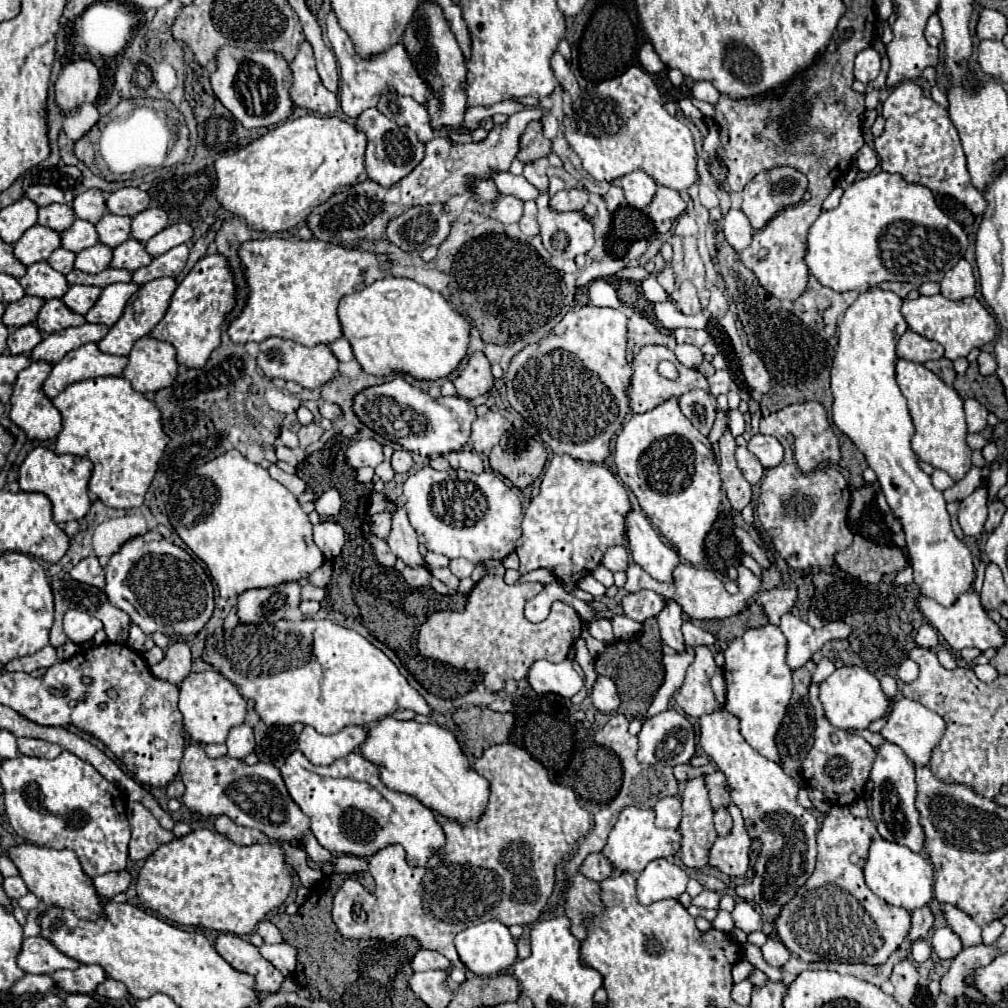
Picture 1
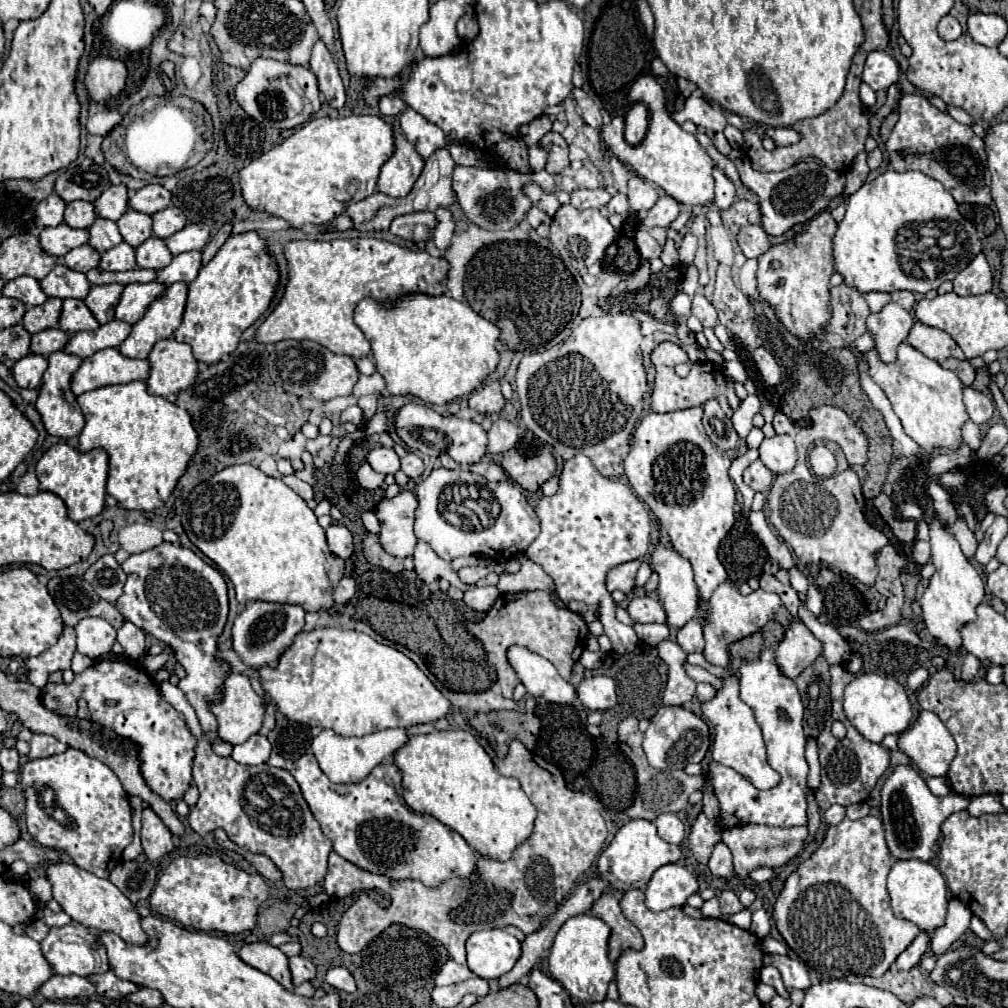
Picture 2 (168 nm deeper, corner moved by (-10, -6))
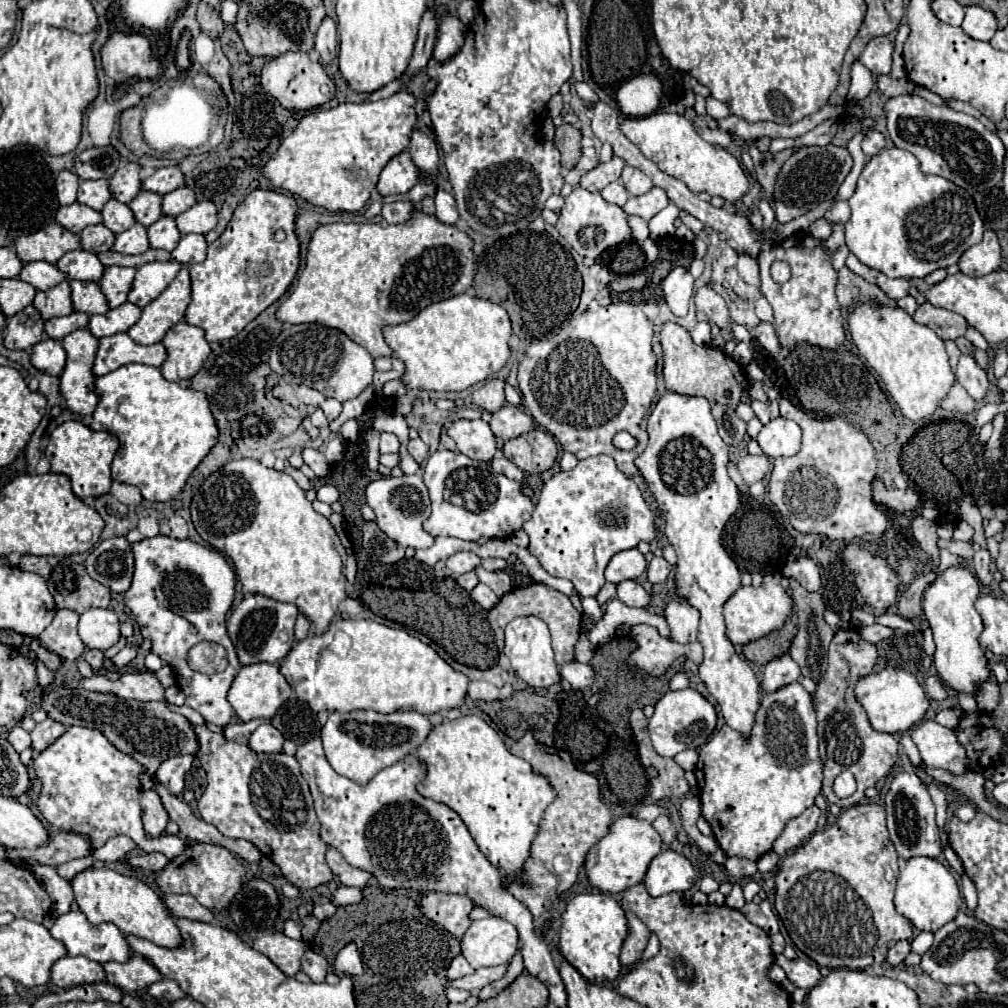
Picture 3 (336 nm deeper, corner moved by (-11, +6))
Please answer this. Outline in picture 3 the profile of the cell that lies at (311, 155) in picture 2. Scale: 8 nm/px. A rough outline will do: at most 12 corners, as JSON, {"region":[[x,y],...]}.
{"region":[[415,96],[315,110],[263,174],[331,212],[407,150]]}

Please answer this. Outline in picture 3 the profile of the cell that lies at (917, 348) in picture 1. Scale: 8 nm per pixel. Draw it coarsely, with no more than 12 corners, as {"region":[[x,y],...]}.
{"region":[[929,302],[915,310],[915,322],[929,326],[943,340],[955,340],[967,322]]}

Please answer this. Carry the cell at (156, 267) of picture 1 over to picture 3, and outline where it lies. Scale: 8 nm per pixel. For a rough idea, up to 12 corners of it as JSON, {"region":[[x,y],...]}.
{"region":[[185,234],[171,254],[191,266],[207,256],[203,234]]}

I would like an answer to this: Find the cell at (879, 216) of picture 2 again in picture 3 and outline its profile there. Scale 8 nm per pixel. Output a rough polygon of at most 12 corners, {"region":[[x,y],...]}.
{"region":[[895,146],[865,162],[845,244],[889,278],[957,264],[973,196]]}

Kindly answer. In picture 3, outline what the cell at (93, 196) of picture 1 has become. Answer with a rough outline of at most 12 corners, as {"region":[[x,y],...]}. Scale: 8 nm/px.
{"region":[[123,164],[111,178],[115,200],[129,204],[141,190],[141,166]]}

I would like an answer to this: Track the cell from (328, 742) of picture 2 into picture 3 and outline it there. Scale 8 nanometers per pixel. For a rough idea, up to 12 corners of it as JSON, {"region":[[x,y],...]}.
{"region":[[413,710],[331,712],[337,774],[367,784],[413,754],[433,724]]}

